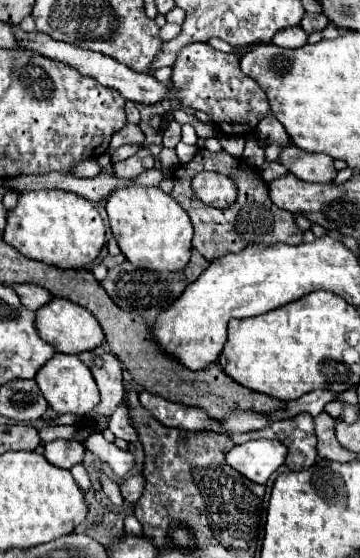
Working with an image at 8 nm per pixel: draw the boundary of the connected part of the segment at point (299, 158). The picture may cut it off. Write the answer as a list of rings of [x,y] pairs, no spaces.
[[[296,145],[282,149],[278,161],[296,177],[314,183],[330,183],[336,177],[334,159],[326,153],[308,153]]]

